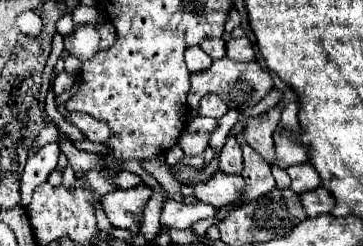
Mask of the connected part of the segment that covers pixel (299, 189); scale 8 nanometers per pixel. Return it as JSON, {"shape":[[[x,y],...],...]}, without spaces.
{"shape":[[[306,163],[306,165],[292,165],[286,169],[288,175],[292,177],[292,185],[290,189],[296,191],[296,193],[308,193],[308,191],[314,191],[316,187],[320,187],[322,179],[320,175],[316,173],[316,169]]]}

